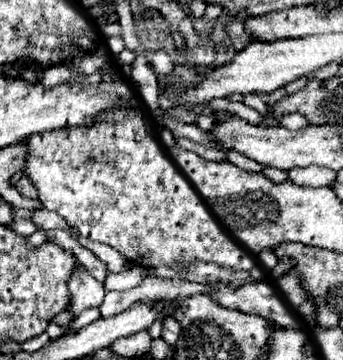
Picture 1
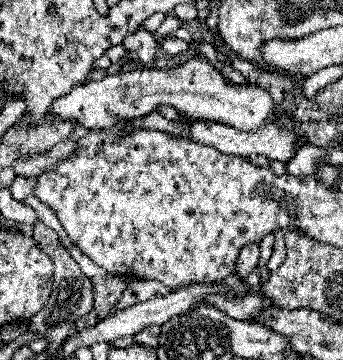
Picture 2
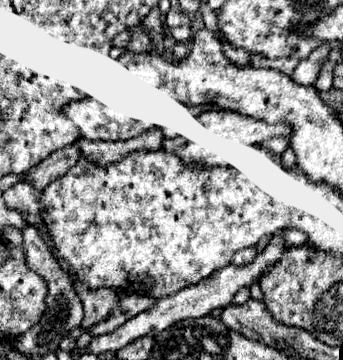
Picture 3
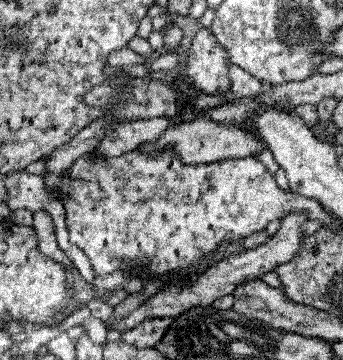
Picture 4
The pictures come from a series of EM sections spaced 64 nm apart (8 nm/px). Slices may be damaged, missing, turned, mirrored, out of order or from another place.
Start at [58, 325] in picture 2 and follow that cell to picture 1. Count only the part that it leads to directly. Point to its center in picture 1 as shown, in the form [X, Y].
[87, 293]

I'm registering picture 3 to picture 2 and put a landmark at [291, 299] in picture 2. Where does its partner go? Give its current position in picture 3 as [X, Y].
[280, 316]

